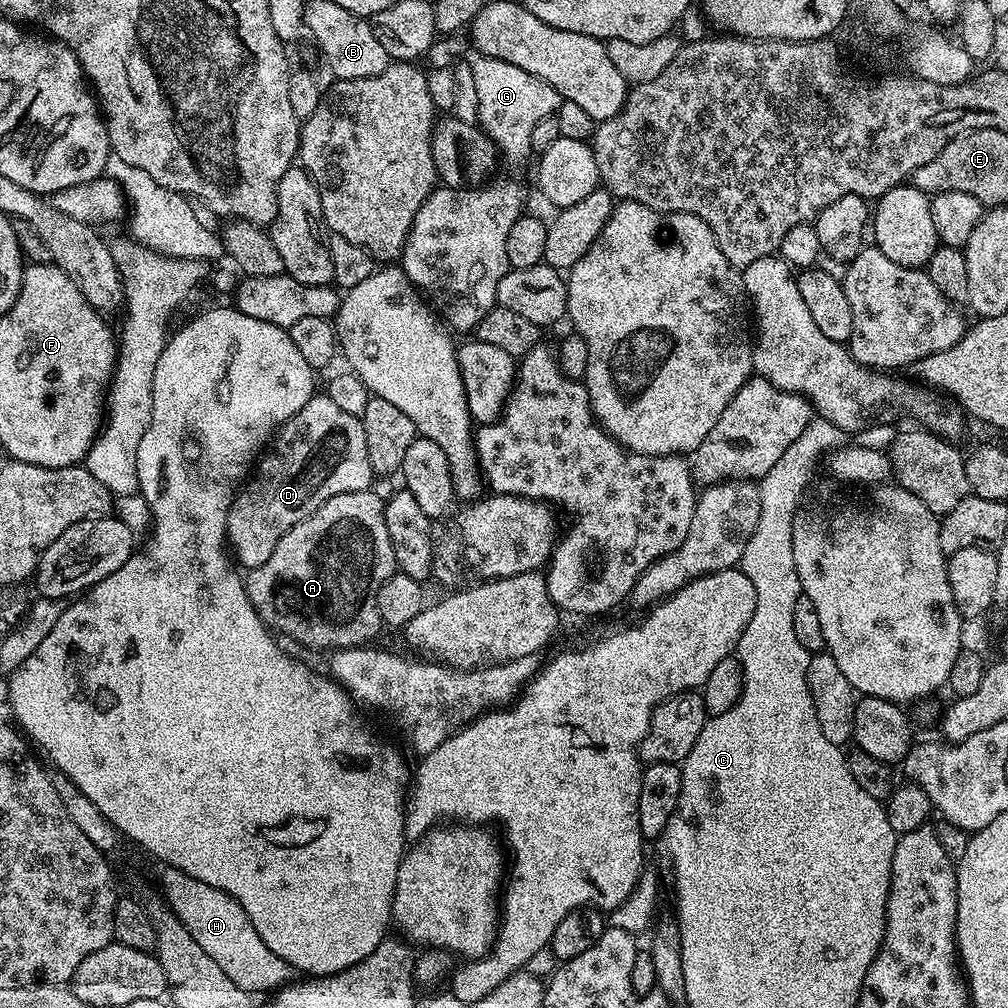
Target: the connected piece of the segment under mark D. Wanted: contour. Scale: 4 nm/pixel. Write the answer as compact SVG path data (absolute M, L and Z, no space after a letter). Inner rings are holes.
M327 394L313 395L312 400L298 410L298 414L294 414L278 429L270 448L276 452L268 450L259 457L246 483L232 497L228 511L226 540L234 553L235 563L244 570L262 566L262 562L274 554L274 546L278 546L282 534L302 522L302 518L314 514L314 510L318 510L318 506L330 498L347 492L366 492L373 487L374 473L370 466L370 454L366 454L366 434L361 417L346 414Z

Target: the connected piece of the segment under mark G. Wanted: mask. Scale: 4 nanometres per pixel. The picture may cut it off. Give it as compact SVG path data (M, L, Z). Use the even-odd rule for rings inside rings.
M480 56L471 61L475 91L478 93L477 121L479 127L496 144L497 153L512 164L520 164L533 155L532 135L534 126L542 118L553 115L560 107L562 98L542 78L526 74L519 66L510 66L498 58Z

